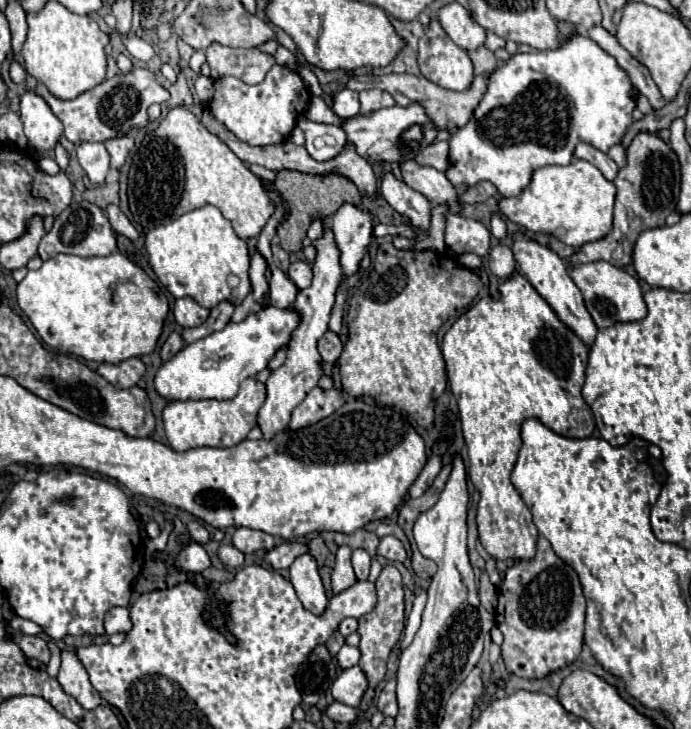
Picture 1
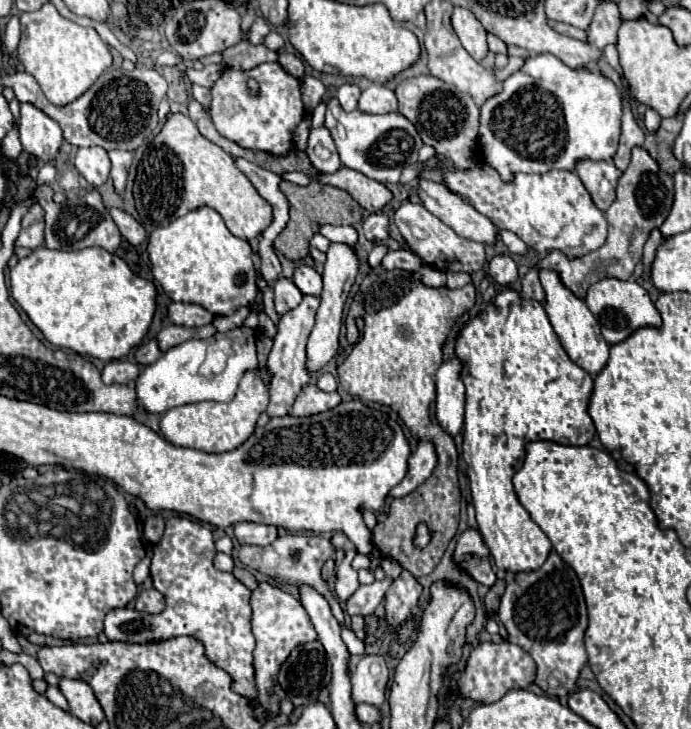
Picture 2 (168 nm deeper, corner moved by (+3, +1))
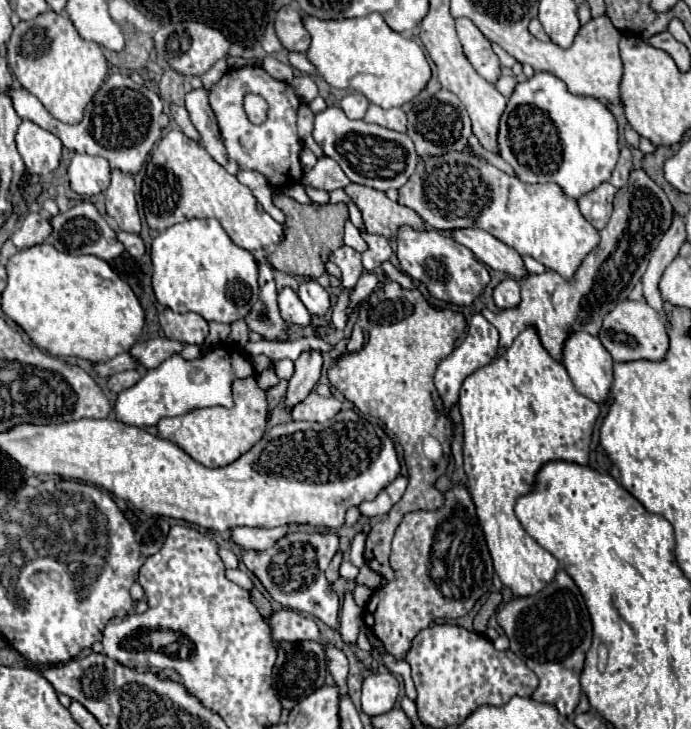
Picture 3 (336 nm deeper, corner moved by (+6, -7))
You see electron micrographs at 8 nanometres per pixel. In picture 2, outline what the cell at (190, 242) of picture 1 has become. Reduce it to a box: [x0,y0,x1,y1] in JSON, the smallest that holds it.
[147,207,257,315]

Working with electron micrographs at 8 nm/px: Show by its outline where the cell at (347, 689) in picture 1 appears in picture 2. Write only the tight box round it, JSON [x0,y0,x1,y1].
[351,655,389,707]

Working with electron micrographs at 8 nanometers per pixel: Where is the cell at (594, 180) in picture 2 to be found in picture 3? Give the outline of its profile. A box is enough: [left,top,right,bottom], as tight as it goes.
[578,183,616,229]

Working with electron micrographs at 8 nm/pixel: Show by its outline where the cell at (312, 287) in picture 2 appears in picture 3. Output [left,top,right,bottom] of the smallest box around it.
[298,279,330,317]

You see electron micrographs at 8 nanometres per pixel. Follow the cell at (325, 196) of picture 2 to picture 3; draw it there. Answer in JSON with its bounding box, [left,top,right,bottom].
[268,195,348,277]

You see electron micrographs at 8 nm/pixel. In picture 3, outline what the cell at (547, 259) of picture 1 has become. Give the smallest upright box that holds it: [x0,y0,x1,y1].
[562,331,612,403]

